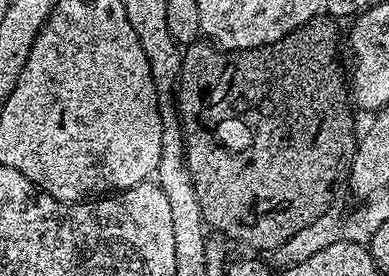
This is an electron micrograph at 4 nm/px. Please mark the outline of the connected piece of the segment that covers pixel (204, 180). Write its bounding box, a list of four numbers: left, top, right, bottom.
[175,18,359,248]

